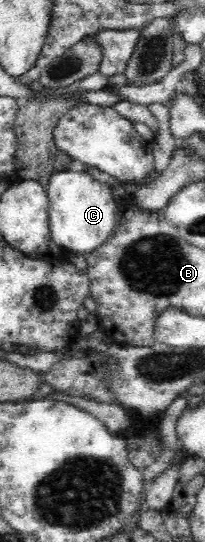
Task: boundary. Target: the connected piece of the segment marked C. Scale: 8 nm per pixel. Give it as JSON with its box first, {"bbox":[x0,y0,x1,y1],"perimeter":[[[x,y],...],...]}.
{"bbox":[46,171,118,254],"perimeter":[[[81,171],[54,172],[46,184],[49,200],[49,228],[54,247],[86,254],[101,246],[115,228],[118,200],[107,183],[97,181]]]}

